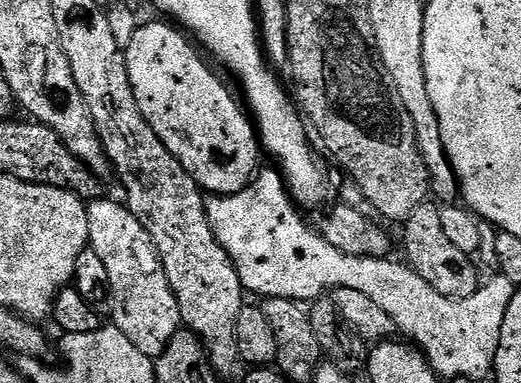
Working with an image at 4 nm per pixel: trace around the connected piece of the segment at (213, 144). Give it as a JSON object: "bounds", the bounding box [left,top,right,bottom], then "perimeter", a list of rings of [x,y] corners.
{"bounds":[123,21,263,196],"perimeter":[[[163,21],[141,23],[135,37],[131,37],[131,45],[123,48],[127,61],[127,77],[131,77],[131,89],[135,93],[139,113],[143,113],[147,125],[155,129],[159,141],[167,145],[167,149],[176,157],[179,165],[187,169],[187,173],[197,182],[202,192],[210,196],[234,195],[253,180],[262,162],[260,159],[263,148],[256,126],[243,110],[242,104],[237,104],[232,93],[221,84],[220,77],[201,60],[202,52],[197,52],[176,31],[178,28],[173,27],[168,27]]]}

